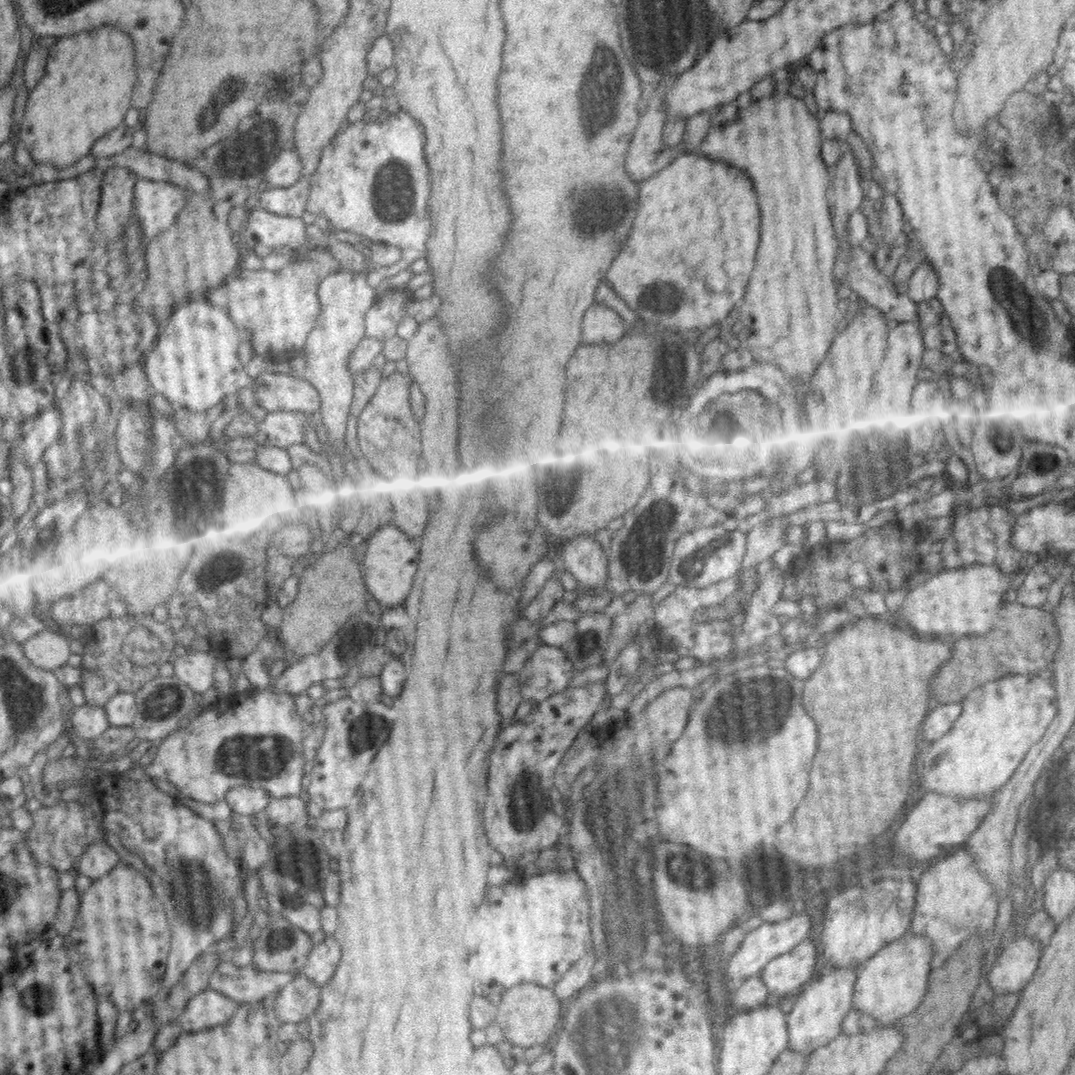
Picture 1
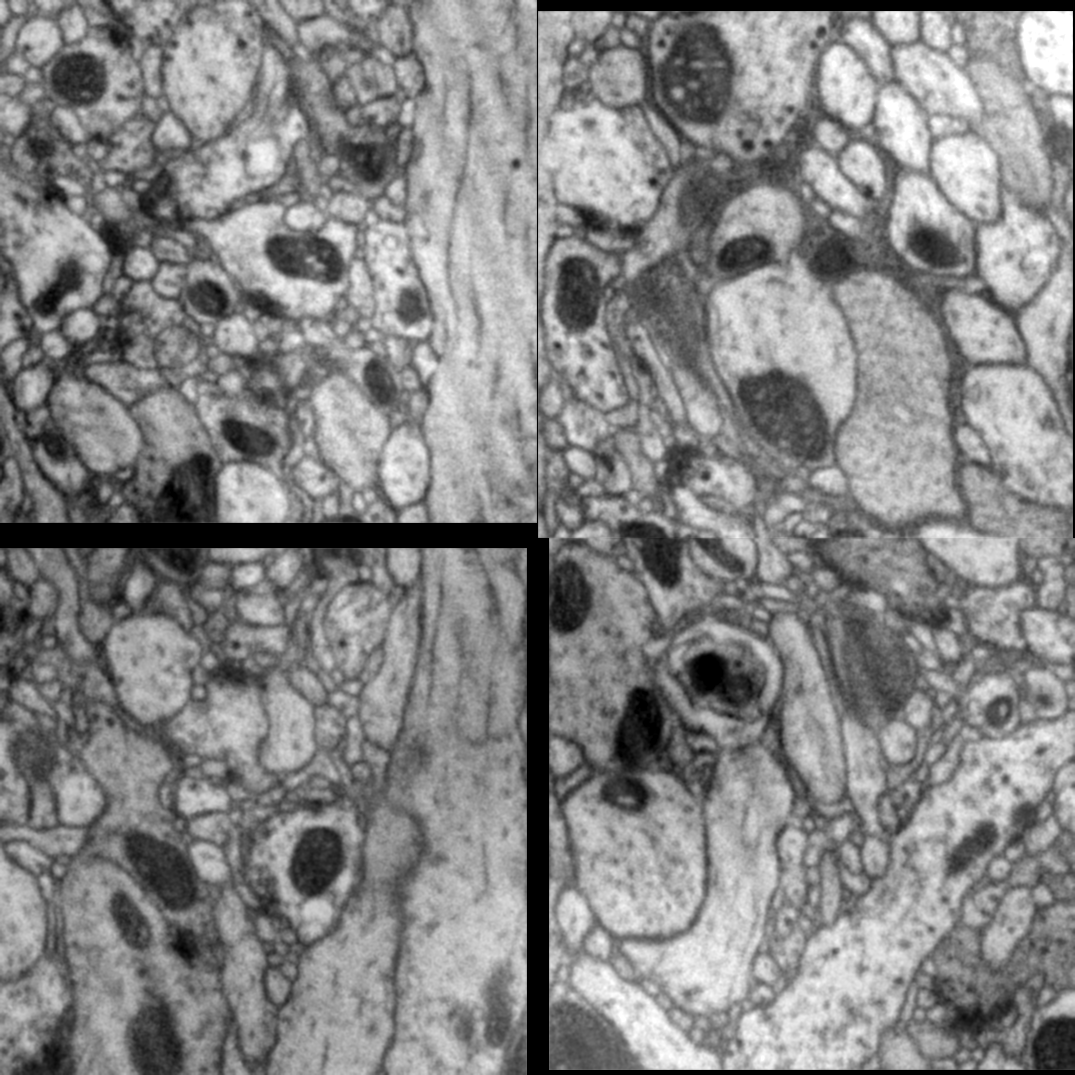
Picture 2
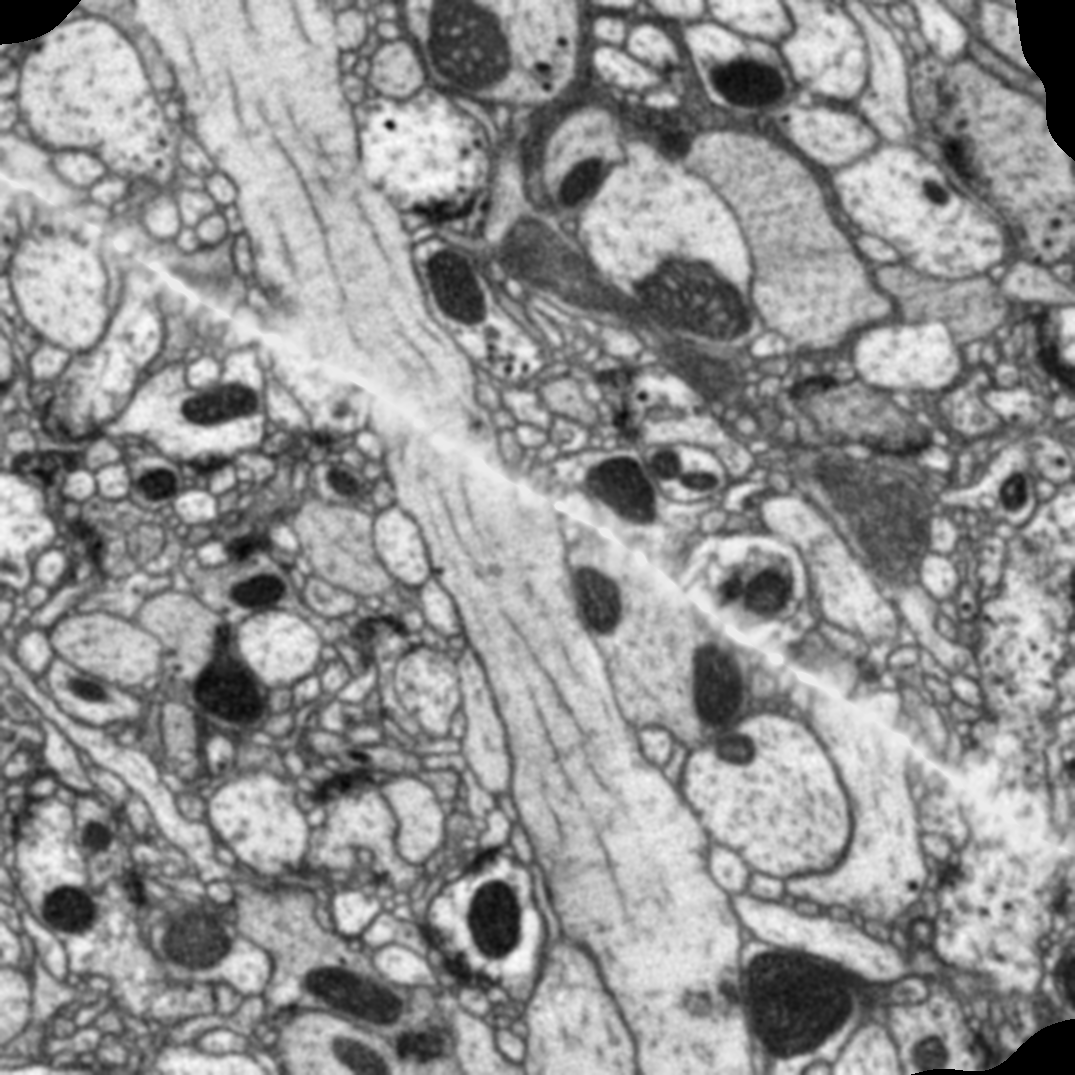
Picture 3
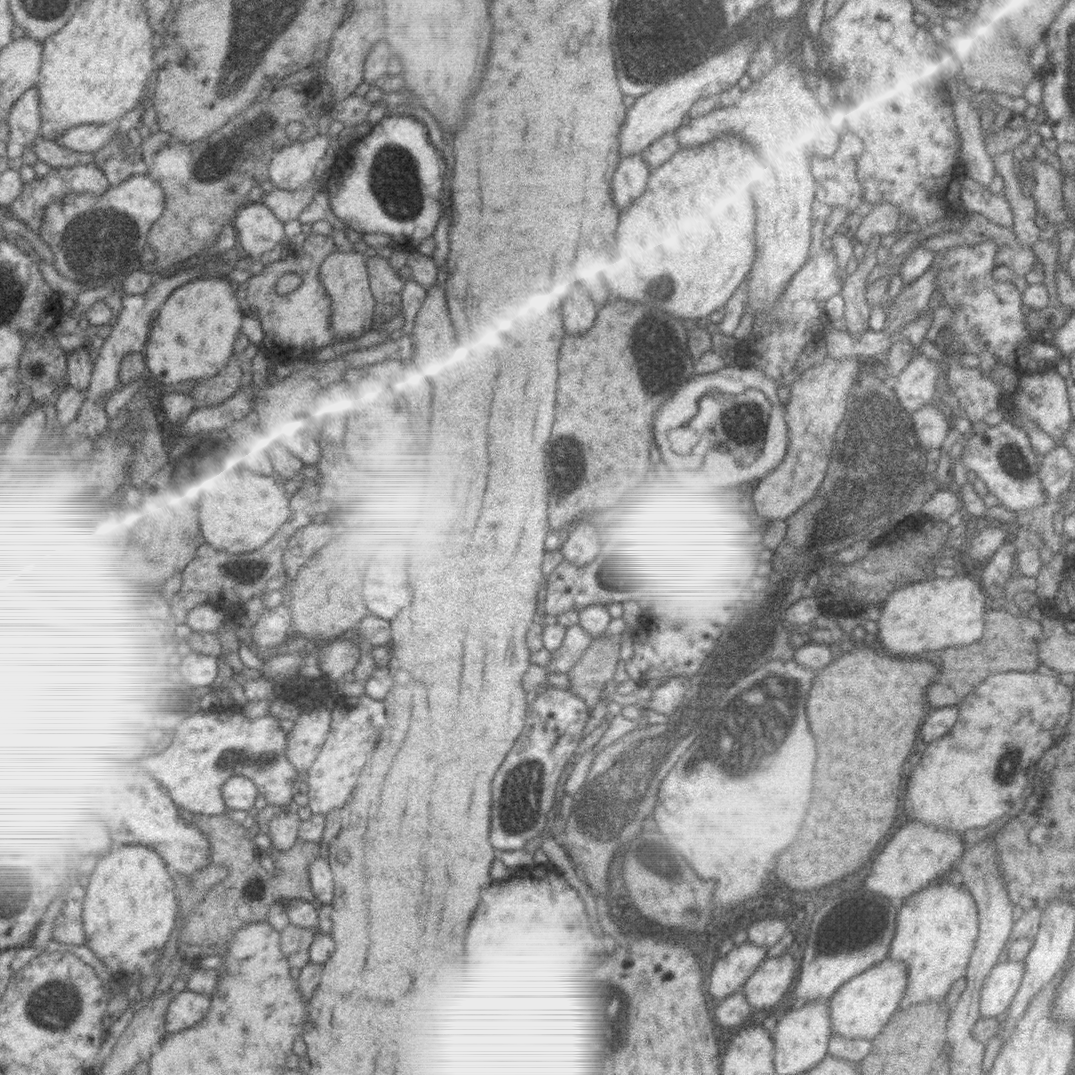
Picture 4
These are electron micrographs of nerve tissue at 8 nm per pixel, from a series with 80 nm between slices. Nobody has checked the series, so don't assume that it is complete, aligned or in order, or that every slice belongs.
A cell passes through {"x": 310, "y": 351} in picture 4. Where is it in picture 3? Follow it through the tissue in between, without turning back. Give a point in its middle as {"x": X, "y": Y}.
{"x": 357, "y": 817}

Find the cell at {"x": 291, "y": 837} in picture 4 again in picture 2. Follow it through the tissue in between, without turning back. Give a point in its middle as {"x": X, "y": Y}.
{"x": 353, "y": 208}

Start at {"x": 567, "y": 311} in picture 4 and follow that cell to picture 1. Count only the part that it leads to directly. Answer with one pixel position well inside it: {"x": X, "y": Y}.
{"x": 601, "y": 326}

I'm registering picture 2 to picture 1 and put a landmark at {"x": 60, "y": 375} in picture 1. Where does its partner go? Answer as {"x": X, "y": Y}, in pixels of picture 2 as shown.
{"x": 22, "y": 617}

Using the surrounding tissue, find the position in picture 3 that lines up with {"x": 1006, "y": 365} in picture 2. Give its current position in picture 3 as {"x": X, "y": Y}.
{"x": 873, "y": 162}

